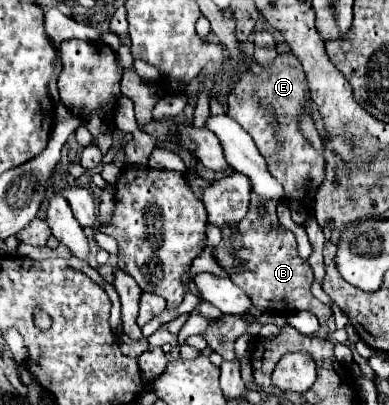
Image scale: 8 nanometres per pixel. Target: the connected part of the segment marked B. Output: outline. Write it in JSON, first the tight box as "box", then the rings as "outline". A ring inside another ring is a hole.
{"box":[213,192,333,322],"outline":[[[251,192],[251,208],[249,208],[247,216],[237,224],[243,246],[233,248],[231,246],[233,230],[231,228],[221,228],[223,242],[217,246],[217,250],[213,254],[217,254],[219,266],[223,270],[227,270],[227,272],[231,272],[231,258],[247,262],[247,270],[241,276],[235,276],[233,282],[237,282],[237,286],[245,290],[245,294],[251,298],[253,306],[259,312],[271,312],[271,314],[283,314],[285,316],[285,314],[295,312],[295,310],[307,310],[307,312],[311,312],[315,316],[325,316],[325,322],[329,322],[329,318],[333,316],[331,308],[325,306],[323,302],[319,302],[311,294],[313,270],[311,270],[309,262],[299,256],[295,234],[285,230],[279,224],[277,216],[278,204],[273,200],[265,199],[261,202],[261,196]],[[259,206],[265,208],[263,214],[259,213]]]}

